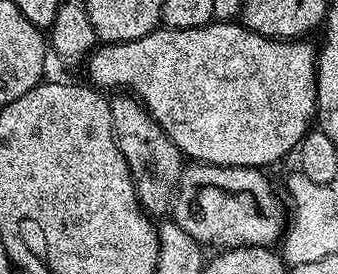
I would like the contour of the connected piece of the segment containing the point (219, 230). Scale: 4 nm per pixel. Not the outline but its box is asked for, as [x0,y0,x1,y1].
[171,163,286,249]

